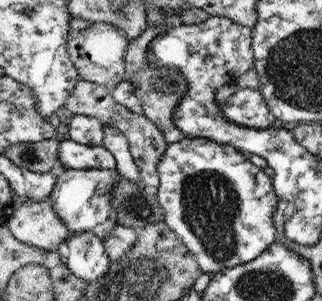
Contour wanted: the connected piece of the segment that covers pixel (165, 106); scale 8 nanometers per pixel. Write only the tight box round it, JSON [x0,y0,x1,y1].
[129,59,191,144]

